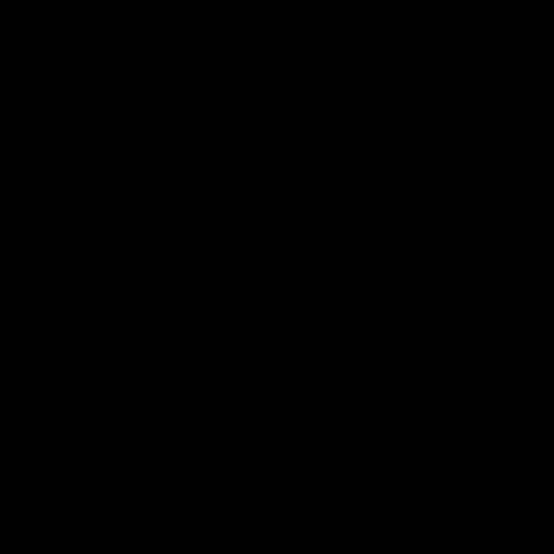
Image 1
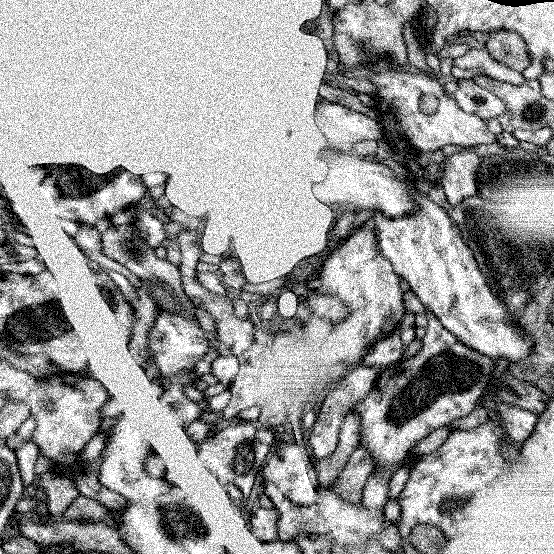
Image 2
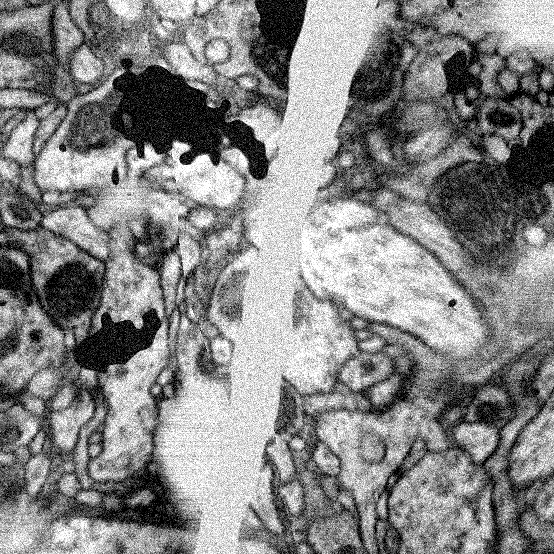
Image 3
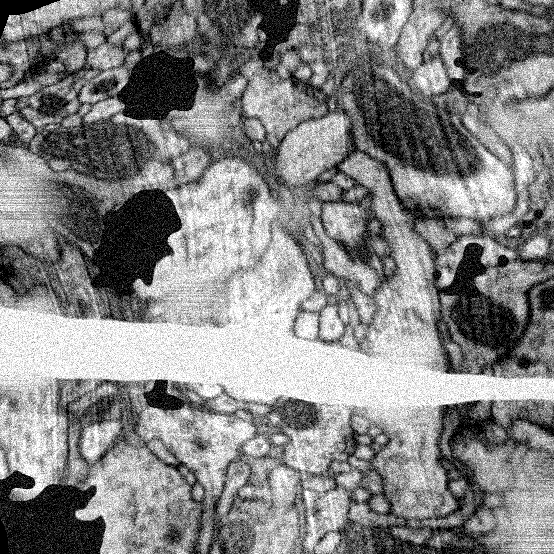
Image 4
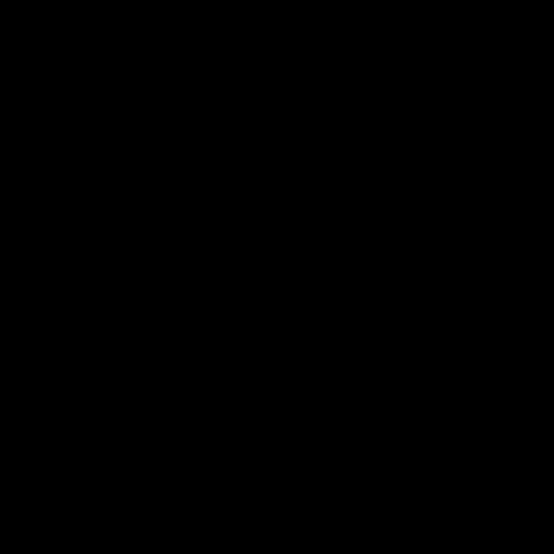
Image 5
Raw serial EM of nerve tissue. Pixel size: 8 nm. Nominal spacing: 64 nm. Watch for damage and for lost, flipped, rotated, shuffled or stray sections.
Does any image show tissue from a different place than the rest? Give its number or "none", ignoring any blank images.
none

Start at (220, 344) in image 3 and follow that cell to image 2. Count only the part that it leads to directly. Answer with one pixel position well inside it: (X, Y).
(315, 334)

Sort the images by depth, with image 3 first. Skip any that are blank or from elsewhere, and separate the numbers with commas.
3, 4, 2

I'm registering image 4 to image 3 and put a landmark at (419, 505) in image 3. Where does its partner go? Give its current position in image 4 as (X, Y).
(152, 495)

